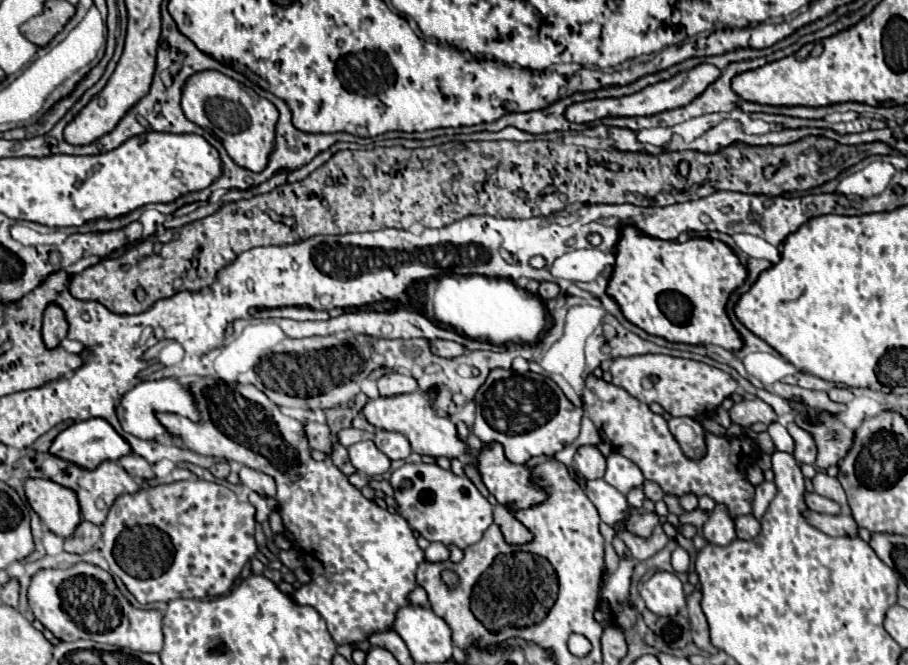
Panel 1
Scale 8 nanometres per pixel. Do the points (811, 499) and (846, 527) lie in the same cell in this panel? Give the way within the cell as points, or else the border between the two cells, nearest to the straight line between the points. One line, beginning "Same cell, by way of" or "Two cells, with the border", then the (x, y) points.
Two cells, with the border (808, 509), (810, 509), (812, 512), (818, 512), (818, 514), (837, 516), (838, 514), (840, 514), (841, 505)

